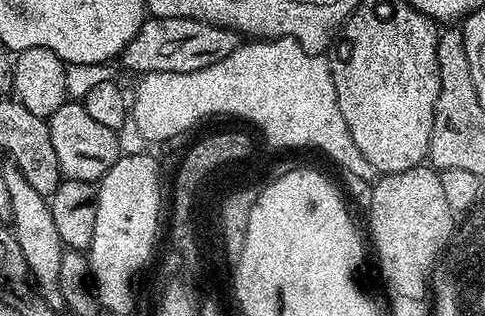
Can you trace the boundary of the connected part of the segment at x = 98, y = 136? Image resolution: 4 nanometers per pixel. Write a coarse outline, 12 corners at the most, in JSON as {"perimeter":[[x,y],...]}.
{"perimeter":[[79,100],[47,123],[61,174],[99,182],[122,155],[117,130]]}

